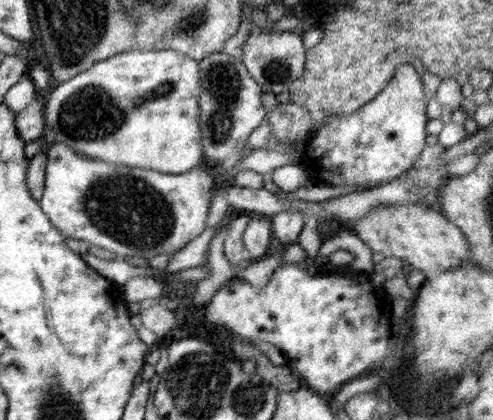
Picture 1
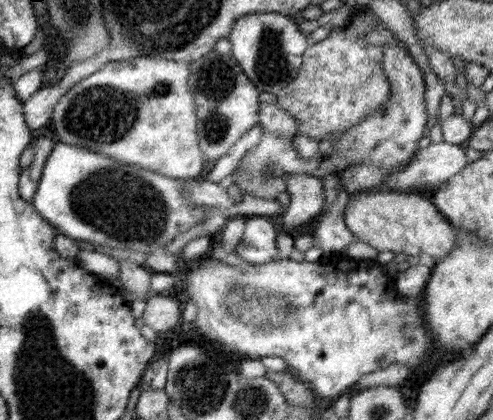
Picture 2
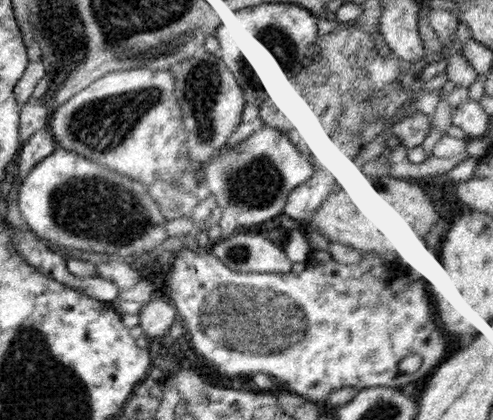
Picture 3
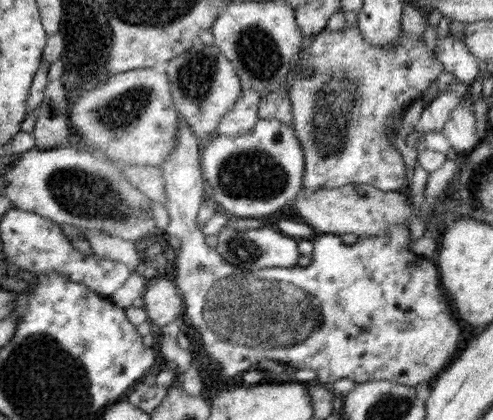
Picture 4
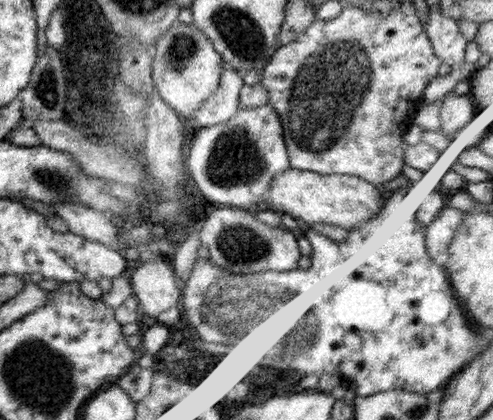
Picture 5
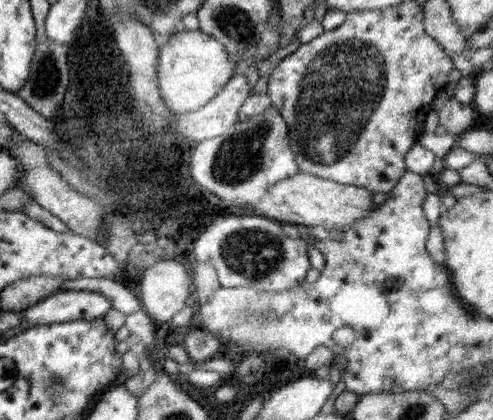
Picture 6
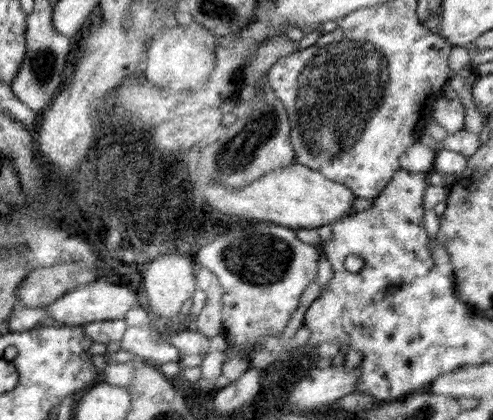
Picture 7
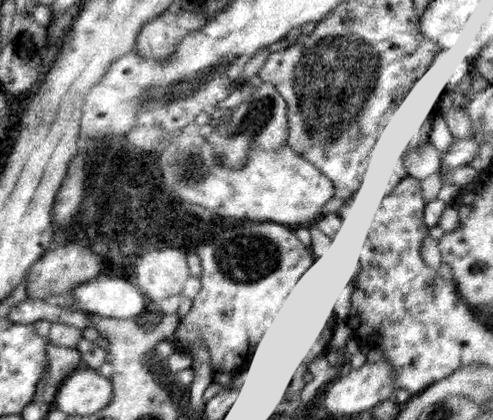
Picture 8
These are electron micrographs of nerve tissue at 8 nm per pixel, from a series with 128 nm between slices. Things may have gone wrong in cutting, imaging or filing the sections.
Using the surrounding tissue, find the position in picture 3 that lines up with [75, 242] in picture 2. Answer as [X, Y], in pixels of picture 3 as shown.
[63, 254]

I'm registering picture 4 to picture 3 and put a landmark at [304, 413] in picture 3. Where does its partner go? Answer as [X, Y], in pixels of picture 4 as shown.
[316, 401]

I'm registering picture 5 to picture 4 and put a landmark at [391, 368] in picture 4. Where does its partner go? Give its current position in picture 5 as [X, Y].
[397, 374]

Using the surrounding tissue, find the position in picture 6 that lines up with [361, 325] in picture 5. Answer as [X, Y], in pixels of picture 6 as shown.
[355, 319]

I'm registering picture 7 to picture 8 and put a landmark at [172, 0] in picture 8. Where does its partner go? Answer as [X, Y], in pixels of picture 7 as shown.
[179, 4]

